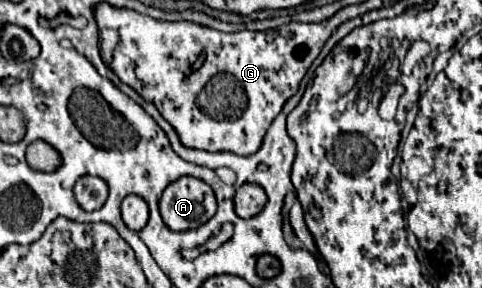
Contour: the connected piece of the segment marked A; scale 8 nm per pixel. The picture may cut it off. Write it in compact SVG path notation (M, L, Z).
M181 177L167 185L159 201L163 223L171 231L187 231L207 223L217 209L213 189L195 177Z

